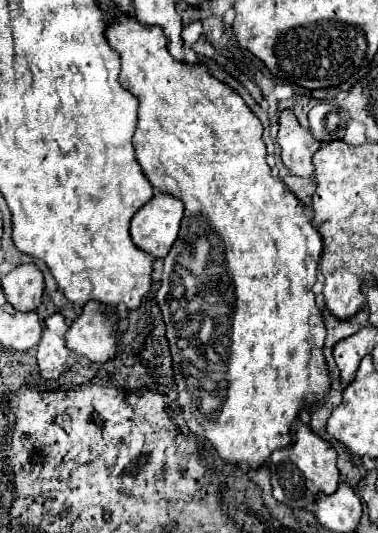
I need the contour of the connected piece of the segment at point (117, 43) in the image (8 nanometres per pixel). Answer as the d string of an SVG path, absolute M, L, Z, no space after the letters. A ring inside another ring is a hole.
M128 18L128 22L112 22L106 30L106 38L110 46L120 54L122 60L122 72L120 72L120 84L132 92L138 98L138 126L134 132L134 150L136 158L152 182L154 188L158 188L164 194L170 194L174 198L180 198L184 202L184 218L180 236L174 242L170 254L164 258L164 274L160 280L160 290L156 292L158 306L162 310L164 322L166 322L166 338L170 342L172 352L172 368L174 368L174 380L178 388L178 404L182 406L184 418L188 428L210 440L212 446L218 450L220 458L226 462L236 462L246 468L260 468L274 450L284 448L290 444L290 426L298 418L298 414L304 410L306 404L314 404L324 390L328 390L328 368L324 362L324 338L326 338L326 326L322 312L316 306L312 286L316 282L316 266L322 252L322 236L312 226L312 222L306 216L306 210L302 202L284 186L282 180L274 178L270 174L270 166L266 164L266 146L262 142L262 122L250 112L250 108L244 104L244 100L226 84L212 78L206 70L206 66L196 64L188 66L184 62L176 62L164 44L164 34L160 28L148 28L136 22L134 18ZM204 318L210 318L210 330L202 330ZM216 388L228 388L230 398L226 398L226 404L214 404L214 390Z

